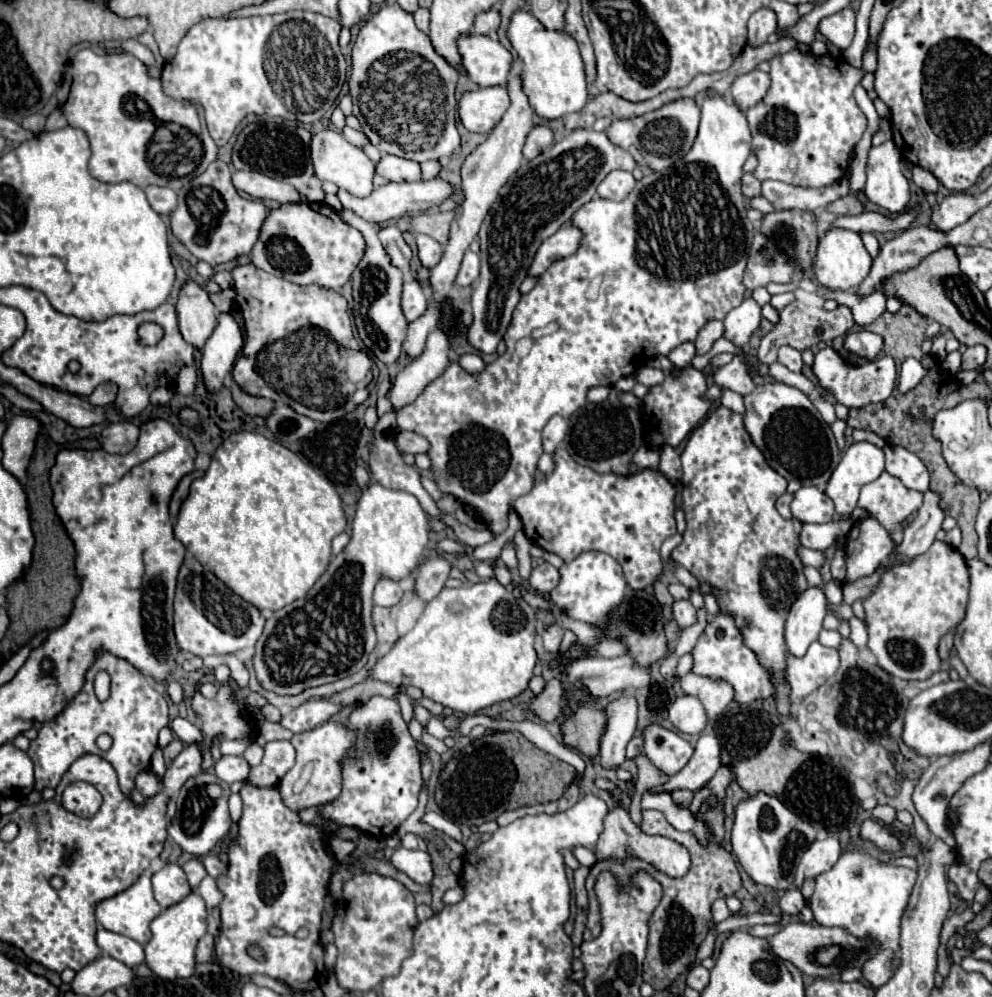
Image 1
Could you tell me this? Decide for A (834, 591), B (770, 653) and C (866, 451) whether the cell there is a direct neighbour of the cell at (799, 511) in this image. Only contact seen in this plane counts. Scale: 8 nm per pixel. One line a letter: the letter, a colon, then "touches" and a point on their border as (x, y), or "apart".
A: apart
B: touches (797, 520)
C: touches (831, 501)

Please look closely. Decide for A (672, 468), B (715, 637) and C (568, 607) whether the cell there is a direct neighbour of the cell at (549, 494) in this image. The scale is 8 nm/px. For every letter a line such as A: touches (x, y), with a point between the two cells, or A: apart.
A: touches (666, 477)
B: apart
C: touches (611, 557)

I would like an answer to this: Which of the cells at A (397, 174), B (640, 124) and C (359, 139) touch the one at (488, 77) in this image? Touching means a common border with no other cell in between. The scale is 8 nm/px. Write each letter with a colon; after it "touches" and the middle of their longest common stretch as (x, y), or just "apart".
A: apart
B: apart
C: apart

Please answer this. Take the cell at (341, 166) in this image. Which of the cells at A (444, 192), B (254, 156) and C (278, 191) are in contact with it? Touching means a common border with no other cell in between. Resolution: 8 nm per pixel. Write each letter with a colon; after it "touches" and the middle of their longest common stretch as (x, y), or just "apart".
A: touches (356, 195)
B: touches (311, 159)
C: apart

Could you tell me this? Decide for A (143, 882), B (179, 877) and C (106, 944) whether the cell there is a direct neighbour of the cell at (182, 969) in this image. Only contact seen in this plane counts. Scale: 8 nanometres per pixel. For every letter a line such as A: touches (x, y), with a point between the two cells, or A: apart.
A: touches (149, 927)
B: touches (178, 901)
C: touches (144, 954)

